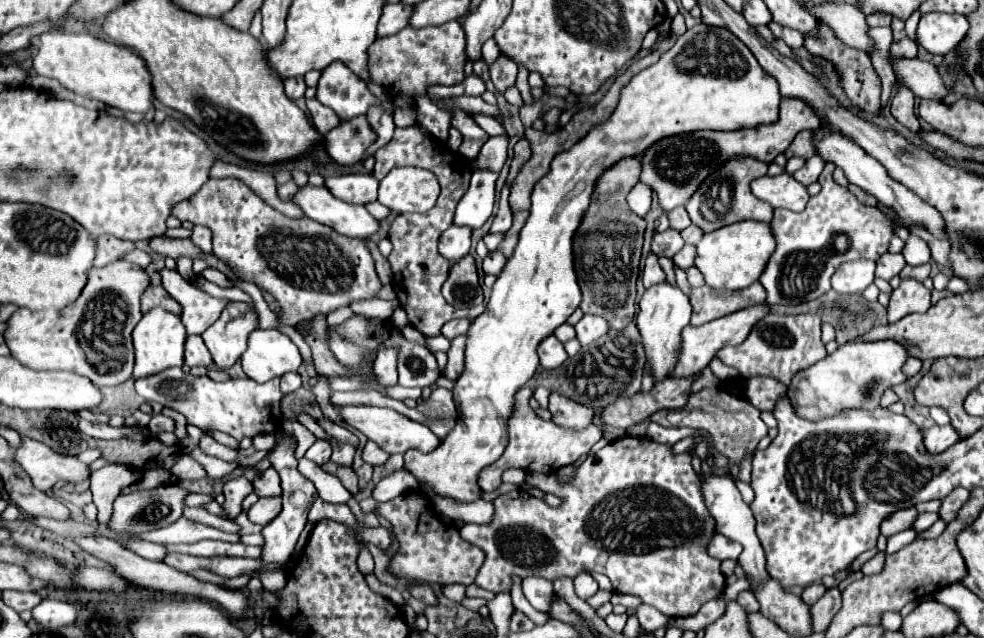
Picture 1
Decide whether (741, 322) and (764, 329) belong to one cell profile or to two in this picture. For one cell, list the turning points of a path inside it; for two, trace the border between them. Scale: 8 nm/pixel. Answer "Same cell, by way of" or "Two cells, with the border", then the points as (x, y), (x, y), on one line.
Two cells, with the border (715, 357), (715, 354), (721, 348), (742, 344), (747, 339), (749, 332), (751, 332), (751, 328), (754, 328), (754, 325), (760, 319), (769, 314)

